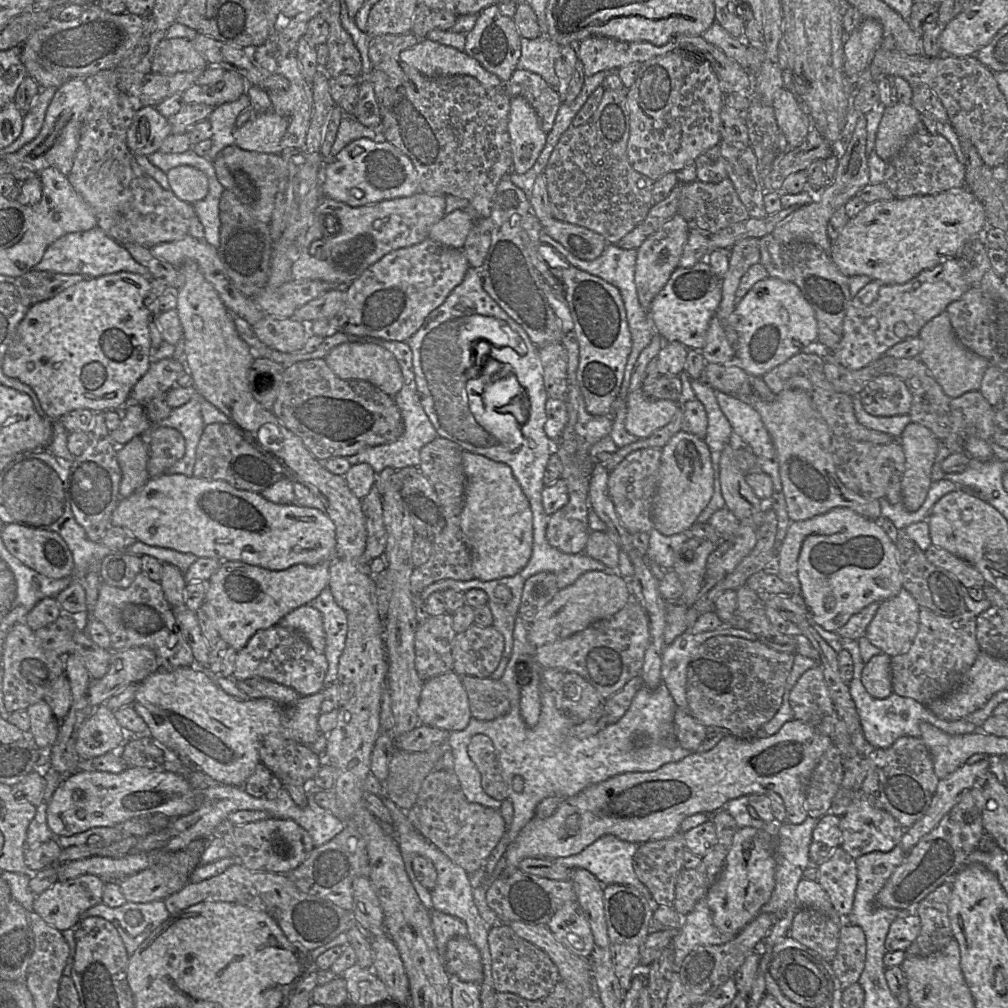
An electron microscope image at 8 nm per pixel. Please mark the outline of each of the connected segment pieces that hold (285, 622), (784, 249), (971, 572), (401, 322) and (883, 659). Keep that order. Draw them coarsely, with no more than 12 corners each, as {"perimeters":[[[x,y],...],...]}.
{"perimeters":[[[310,604],[278,624],[299,632],[318,653],[326,634],[322,616]],[[759,238],[770,277],[796,284],[815,312],[818,342],[835,350],[850,277],[803,240]],[[933,544],[931,564],[953,573],[967,588],[984,577],[968,561]],[[426,238],[345,288],[340,331],[407,341],[464,279]],[[873,656],[861,681],[872,697],[893,692],[891,657]]]}

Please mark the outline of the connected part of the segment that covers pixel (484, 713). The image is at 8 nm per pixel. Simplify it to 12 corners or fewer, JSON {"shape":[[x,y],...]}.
{"shape":[[461,676],[472,718],[510,711],[500,680]]}

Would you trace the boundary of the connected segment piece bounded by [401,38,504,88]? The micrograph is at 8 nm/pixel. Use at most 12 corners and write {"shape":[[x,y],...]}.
{"shape":[[426,38],[401,60],[428,77],[468,75],[486,87],[499,77],[465,51]]}

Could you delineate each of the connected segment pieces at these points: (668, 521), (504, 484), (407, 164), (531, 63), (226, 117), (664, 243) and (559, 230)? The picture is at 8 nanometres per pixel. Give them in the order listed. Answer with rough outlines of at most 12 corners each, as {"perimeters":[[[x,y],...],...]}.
{"perimeters":[[[680,430],[661,449],[651,518],[688,533],[714,488],[703,439]],[[462,451],[474,578],[528,563],[533,514],[512,469]],[[361,138],[323,164],[326,197],[360,207],[411,196],[411,160]],[[542,34],[521,39],[517,68],[558,92],[561,46]],[[245,93],[216,107],[207,119],[212,161],[225,146],[234,143],[236,120],[252,108]],[[677,213],[638,248],[635,284],[651,304],[679,264],[690,230]],[[555,218],[542,231],[582,260],[596,259],[603,236]]]}

